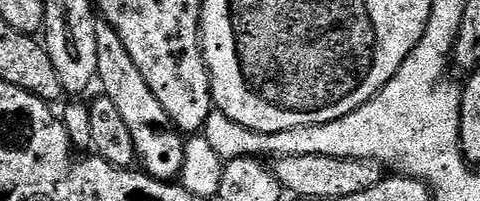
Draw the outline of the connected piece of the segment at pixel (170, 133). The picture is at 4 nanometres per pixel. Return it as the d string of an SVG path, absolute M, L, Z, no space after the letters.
M96 20L96 39L97 81L99 85L103 84L102 96L113 99L117 111L121 111L121 116L125 118L125 127L129 127L138 164L158 181L178 178L183 167L184 138L177 132L170 116L150 90L145 76L137 69L121 37L108 21Z

